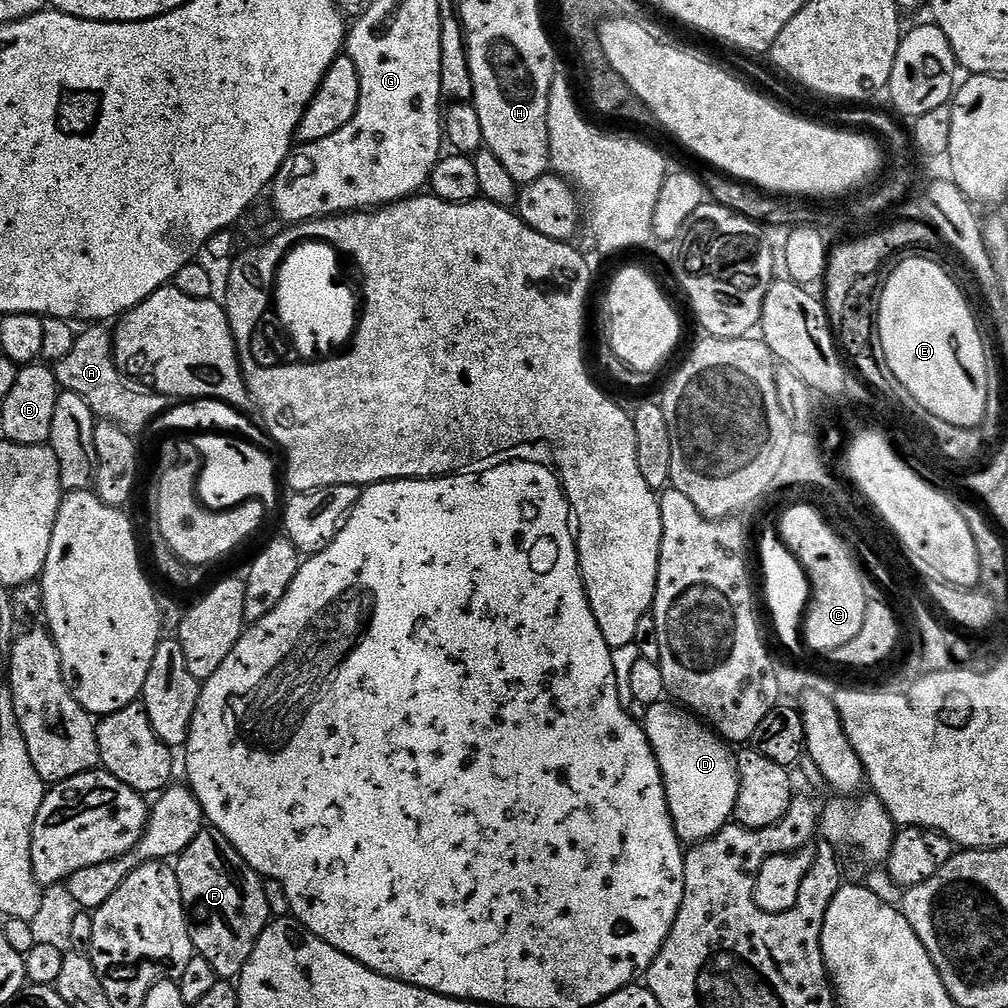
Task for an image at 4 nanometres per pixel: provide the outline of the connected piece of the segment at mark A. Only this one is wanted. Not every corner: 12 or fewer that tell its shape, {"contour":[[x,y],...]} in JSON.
{"contour":[[88,326],[54,365],[96,418],[140,434],[168,410],[128,388],[114,336]]}

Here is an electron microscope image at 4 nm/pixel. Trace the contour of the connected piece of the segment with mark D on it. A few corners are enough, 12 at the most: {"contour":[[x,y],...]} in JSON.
{"contour":[[673,701],[647,734],[676,837],[709,840],[736,810],[733,749]]}

